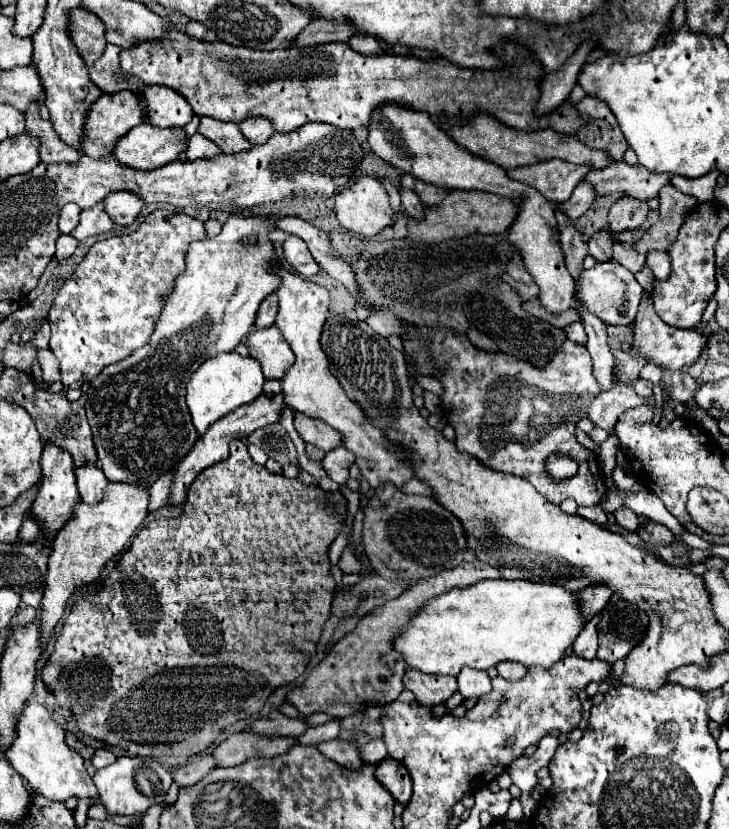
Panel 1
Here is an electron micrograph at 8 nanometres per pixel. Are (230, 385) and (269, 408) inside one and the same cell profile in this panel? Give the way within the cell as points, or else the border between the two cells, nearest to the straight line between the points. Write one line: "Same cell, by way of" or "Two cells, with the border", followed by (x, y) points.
Two cells, with the border (226, 415), (238, 410), (239, 407), (247, 406), (249, 403), (255, 402), (255, 399), (258, 399), (259, 395), (262, 395), (264, 392)

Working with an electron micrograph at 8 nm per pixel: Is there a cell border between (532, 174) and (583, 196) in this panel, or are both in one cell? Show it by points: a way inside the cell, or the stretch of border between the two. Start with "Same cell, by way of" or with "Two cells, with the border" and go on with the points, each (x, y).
Two cells, with the border (554, 204), (565, 203), (565, 201), (568, 201), (571, 198), (571, 195), (573, 194), (575, 187), (577, 187), (577, 185), (583, 180)

